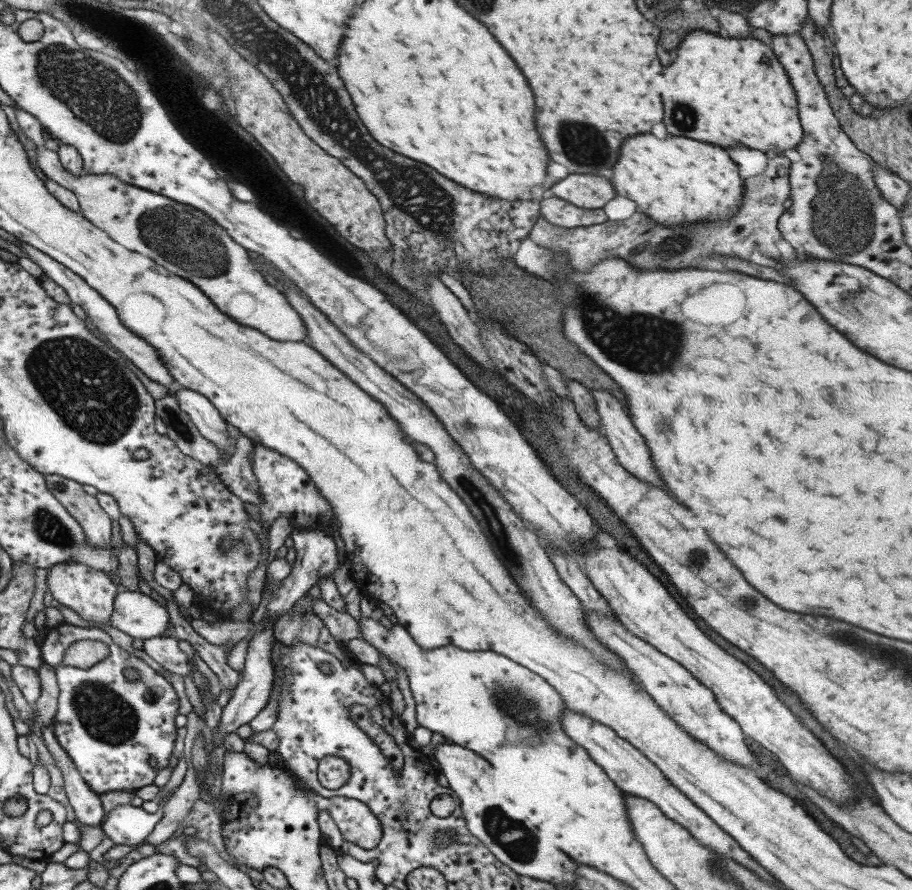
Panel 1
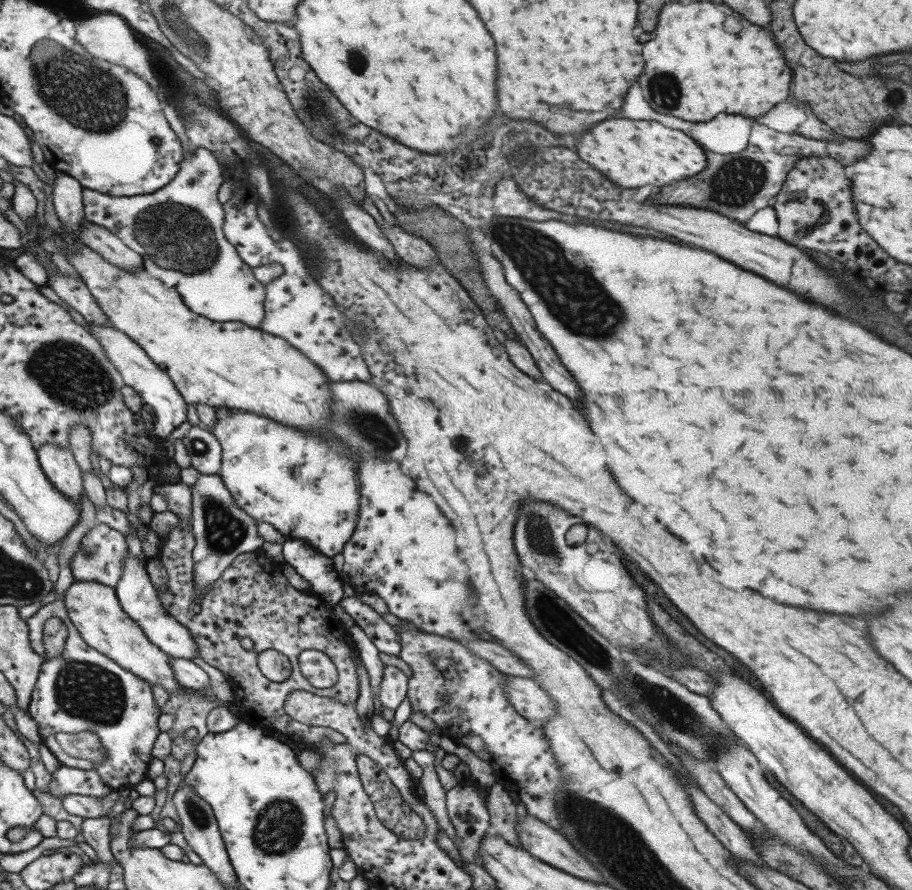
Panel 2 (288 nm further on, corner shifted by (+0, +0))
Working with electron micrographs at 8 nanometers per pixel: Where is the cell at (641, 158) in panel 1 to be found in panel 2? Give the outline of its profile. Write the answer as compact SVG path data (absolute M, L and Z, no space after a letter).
M611 118L597 122L579 136L575 152L607 180L621 188L633 190L645 184L651 184L653 188L665 188L667 184L699 174L707 164L703 148L691 136L685 136L681 130L665 128L657 122L631 118Z

